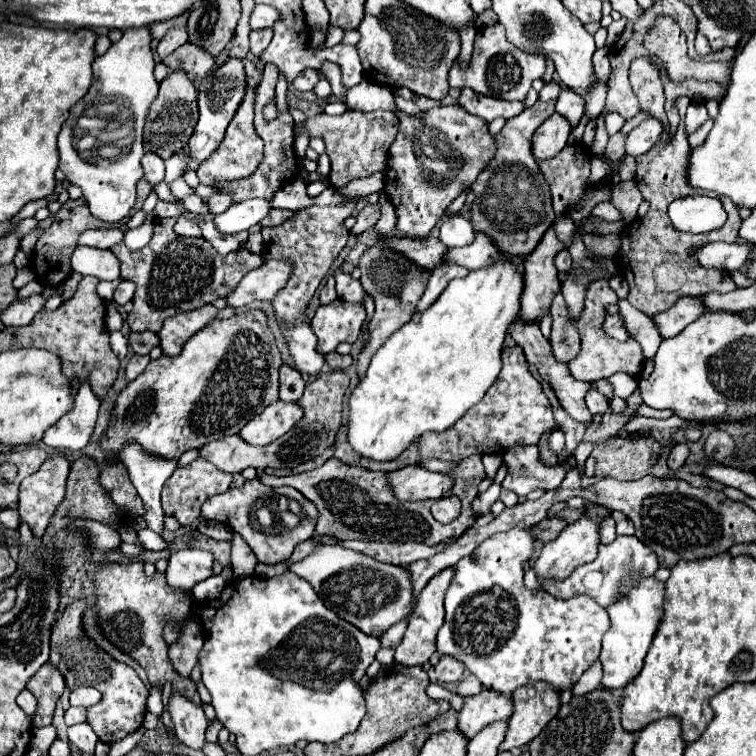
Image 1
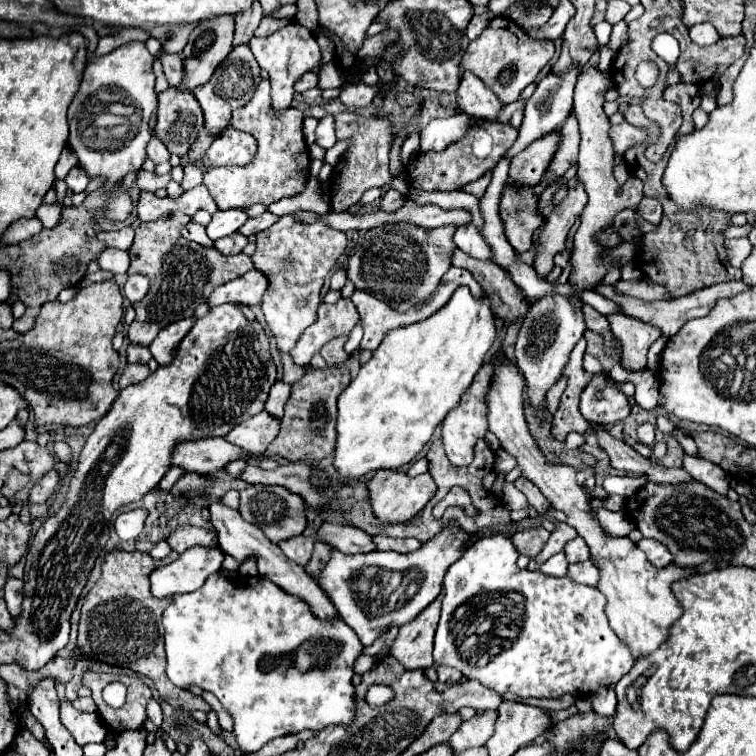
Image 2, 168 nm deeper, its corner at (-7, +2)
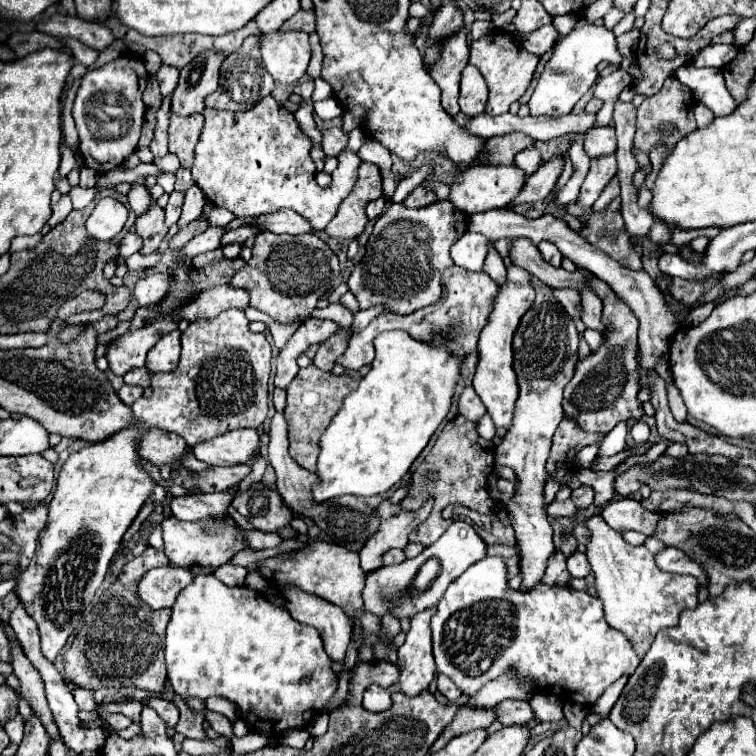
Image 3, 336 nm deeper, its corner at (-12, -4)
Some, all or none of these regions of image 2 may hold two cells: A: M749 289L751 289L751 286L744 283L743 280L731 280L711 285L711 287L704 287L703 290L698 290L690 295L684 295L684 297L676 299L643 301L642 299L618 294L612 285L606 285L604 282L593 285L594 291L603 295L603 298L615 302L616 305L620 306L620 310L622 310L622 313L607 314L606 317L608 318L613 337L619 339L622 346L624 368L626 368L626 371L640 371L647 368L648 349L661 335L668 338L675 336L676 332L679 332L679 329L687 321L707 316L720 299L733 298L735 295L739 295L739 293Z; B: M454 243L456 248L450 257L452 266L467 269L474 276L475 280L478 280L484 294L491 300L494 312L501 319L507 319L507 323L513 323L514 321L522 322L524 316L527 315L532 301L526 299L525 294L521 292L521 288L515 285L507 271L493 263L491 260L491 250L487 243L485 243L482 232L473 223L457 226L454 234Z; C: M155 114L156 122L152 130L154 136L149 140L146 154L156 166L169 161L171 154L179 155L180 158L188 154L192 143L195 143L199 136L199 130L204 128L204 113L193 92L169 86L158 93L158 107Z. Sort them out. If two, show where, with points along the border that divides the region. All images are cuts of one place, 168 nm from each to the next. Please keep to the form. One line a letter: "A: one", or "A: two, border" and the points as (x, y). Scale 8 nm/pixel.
A: two, border (621, 313), (654, 325), (662, 334)
B: two, border (456, 248), (475, 258), (490, 258)
C: two, border (153, 136), (162, 144), (172, 153)

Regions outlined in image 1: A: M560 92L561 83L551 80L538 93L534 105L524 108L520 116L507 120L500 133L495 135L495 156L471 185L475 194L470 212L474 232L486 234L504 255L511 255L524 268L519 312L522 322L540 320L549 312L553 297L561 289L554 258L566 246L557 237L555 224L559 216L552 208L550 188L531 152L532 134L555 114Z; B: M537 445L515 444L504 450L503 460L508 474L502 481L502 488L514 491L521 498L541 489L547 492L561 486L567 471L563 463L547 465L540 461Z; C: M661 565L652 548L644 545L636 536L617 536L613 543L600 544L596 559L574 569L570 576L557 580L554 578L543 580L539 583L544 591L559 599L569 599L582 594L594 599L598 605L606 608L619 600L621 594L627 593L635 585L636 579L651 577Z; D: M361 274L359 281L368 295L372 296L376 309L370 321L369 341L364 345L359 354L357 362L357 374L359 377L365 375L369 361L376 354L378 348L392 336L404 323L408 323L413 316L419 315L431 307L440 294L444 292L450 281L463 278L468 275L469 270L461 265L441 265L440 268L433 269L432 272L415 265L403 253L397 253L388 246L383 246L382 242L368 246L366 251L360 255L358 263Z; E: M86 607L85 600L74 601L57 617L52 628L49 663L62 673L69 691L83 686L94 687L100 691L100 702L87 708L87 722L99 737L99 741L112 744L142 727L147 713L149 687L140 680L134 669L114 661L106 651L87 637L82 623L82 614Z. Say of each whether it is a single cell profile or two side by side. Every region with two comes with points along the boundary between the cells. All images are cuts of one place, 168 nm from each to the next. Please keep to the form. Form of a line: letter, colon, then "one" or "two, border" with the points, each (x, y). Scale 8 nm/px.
A: two, border (554, 224), (543, 233), (532, 250), (519, 262)
B: one
C: one
D: two, border (431, 272), (427, 284), (415, 304), (416, 314)
E: one

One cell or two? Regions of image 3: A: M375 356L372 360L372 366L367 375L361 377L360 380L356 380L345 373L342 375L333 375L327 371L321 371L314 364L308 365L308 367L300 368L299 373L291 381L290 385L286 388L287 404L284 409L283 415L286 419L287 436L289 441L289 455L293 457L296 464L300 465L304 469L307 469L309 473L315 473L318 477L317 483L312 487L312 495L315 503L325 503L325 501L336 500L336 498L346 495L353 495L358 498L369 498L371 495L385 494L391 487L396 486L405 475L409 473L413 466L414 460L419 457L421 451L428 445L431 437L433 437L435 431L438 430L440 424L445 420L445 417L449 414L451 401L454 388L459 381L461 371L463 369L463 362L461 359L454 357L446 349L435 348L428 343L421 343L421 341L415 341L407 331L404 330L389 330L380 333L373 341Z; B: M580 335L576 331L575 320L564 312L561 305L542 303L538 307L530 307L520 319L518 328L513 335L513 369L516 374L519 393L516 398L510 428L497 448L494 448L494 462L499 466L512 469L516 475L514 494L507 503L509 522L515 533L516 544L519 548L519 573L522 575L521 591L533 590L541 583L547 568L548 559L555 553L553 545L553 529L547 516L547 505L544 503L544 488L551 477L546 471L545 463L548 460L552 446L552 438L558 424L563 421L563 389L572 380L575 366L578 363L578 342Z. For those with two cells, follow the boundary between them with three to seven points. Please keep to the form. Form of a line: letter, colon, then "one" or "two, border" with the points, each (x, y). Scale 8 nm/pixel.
A: two, border (359, 380), (357, 386), (340, 404), (318, 439), (315, 472)
B: one

